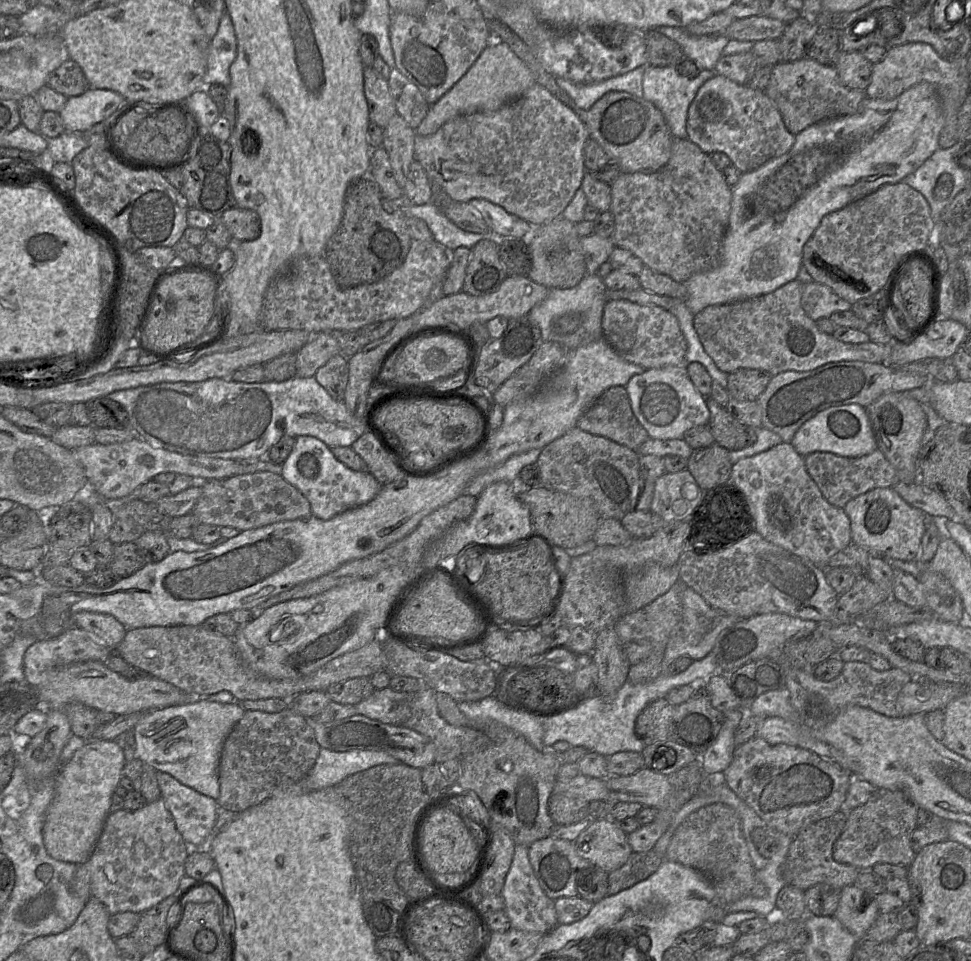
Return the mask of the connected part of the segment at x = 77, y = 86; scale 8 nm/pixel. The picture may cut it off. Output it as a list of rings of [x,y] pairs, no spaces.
[[[71,59],[49,75],[47,86],[68,98],[79,96],[89,89],[82,68]]]

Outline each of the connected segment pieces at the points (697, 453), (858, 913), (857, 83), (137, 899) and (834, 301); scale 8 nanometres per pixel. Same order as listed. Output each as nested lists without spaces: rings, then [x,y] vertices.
[[[716,443],[706,448],[693,449],[687,459],[686,469],[703,491],[730,483],[733,465],[729,452]]]
[[[854,884],[841,889],[839,904],[833,916],[860,942],[879,913],[876,897],[868,895]]]
[[[840,51],[834,65],[843,85],[861,91],[871,82],[872,66],[860,51]]]
[[[162,798],[135,811],[120,809],[105,820],[89,859],[77,864],[72,890],[82,899],[98,899],[112,914],[141,914],[179,892],[185,861],[192,848],[183,840]]]
[[[812,282],[802,288],[801,305],[814,322],[830,318],[833,313],[850,311],[852,304],[836,295],[829,287]]]

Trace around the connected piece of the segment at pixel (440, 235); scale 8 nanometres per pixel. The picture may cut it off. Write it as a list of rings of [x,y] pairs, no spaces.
[[[404,196],[399,200],[392,201],[398,203],[408,215],[422,220],[431,231],[434,240],[450,251],[458,247],[472,249],[480,240],[494,236],[491,233],[482,234],[462,230],[433,203],[418,205],[409,202]]]

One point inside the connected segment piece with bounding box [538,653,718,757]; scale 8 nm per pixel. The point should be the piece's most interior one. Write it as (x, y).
(605, 725)

